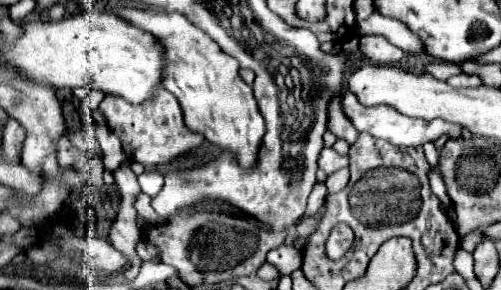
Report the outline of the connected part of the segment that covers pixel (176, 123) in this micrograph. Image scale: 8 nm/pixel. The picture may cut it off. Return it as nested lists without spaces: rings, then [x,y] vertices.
[[[157,87],[151,93],[151,97],[139,105],[131,105],[119,95],[107,95],[101,101],[101,109],[105,111],[107,125],[121,139],[123,151],[131,161],[139,161],[147,165],[169,163],[203,143],[203,135],[191,131],[183,123],[183,113],[177,99],[163,87]]]

